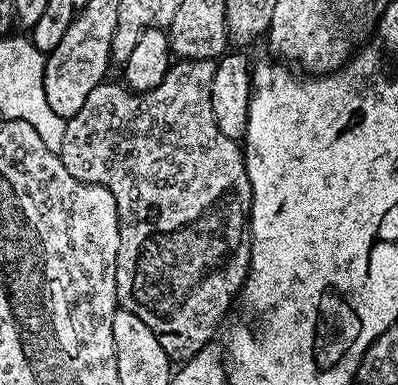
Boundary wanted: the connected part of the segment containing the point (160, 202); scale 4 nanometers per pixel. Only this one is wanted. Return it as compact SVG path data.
M214 59L207 60L177 60L170 65L167 76L163 76L163 84L159 84L155 88L151 88L146 94L138 94L136 90L129 89L128 86L120 81L112 82L106 80L101 82L92 90L91 96L87 96L83 108L79 108L79 112L75 112L75 116L71 116L65 123L65 131L63 132L63 148L61 149L61 163L63 168L67 168L67 172L71 172L71 176L75 176L81 182L90 182L96 186L106 186L108 190L115 196L115 204L117 205L117 223L121 231L119 232L119 252L117 253L117 301L120 309L127 312L135 312L135 316L139 316L139 320L143 320L143 324L147 324L147 328L151 328L151 332L155 332L155 336L159 340L159 344L163 344L163 352L167 352L167 356L177 364L188 361L189 358L199 353L205 345L214 341L213 329L221 322L221 317L229 310L229 305L238 301L241 293L241 286L245 282L245 277L249 271L249 261L251 260L251 248L249 247L249 209L251 208L251 180L247 180L247 168L245 167L245 156L242 147L235 140L231 140L227 136L223 136L219 132L219 128L215 124L215 112L211 112L211 80L215 80L215 68L217 67Z

